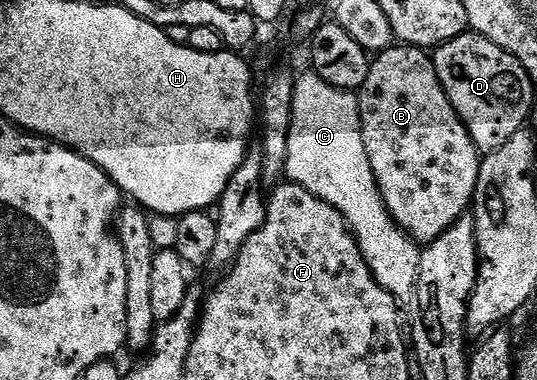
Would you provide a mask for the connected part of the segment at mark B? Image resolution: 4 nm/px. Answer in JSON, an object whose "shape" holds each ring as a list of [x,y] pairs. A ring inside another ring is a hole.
{"shape":[[[391,46],[385,52],[377,53],[371,59],[368,78],[364,82],[364,86],[358,89],[356,95],[358,97],[358,113],[362,123],[364,150],[368,154],[368,162],[372,162],[372,174],[376,174],[376,186],[384,198],[384,206],[388,206],[388,210],[395,222],[398,223],[398,227],[405,230],[413,240],[417,240],[419,245],[425,246],[432,243],[436,238],[440,238],[440,234],[444,234],[444,230],[448,230],[457,220],[463,219],[467,215],[468,209],[474,202],[476,178],[480,174],[482,162],[478,147],[472,142],[468,130],[456,114],[456,110],[436,74],[436,66],[431,53],[421,48],[411,48],[409,46]]]}

